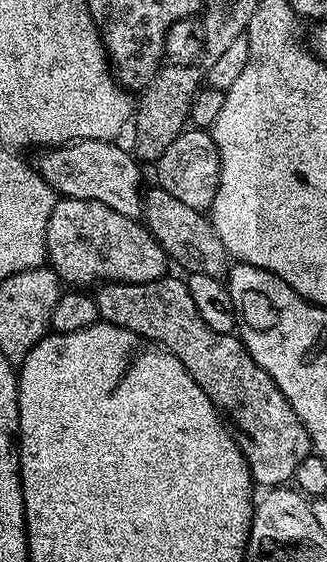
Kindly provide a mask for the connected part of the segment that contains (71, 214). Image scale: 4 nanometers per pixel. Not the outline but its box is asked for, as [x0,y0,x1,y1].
[47,197,169,288]

